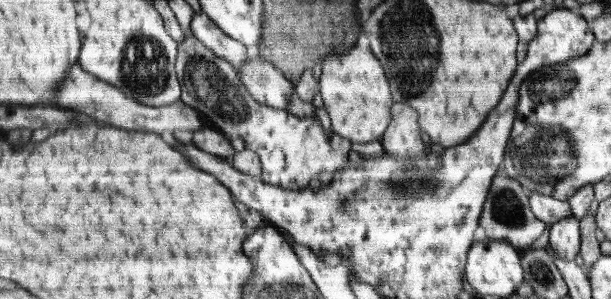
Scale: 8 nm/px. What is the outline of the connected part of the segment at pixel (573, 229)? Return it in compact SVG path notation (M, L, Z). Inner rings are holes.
M570 215L550 225L549 245L562 260L573 261L581 250L581 228L579 220Z

